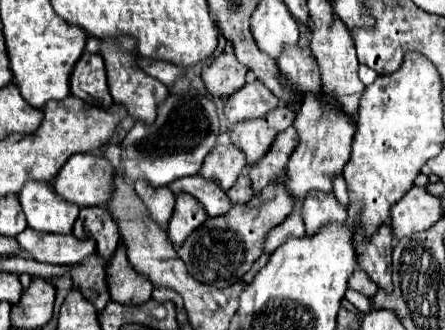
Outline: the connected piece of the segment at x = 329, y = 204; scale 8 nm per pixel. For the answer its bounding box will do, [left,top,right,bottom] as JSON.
[301,194,347,236]

